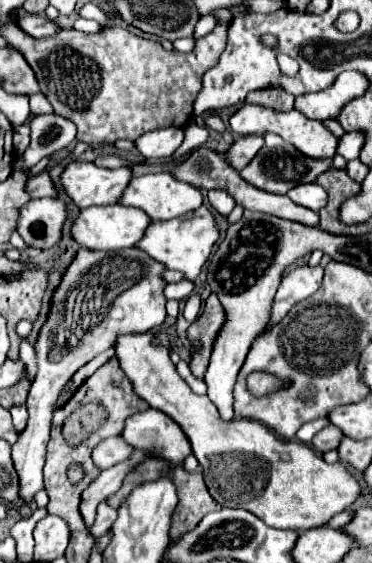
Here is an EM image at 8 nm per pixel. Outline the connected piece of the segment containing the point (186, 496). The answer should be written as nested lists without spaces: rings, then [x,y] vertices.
[[[176,467],[176,471],[172,471],[172,479],[176,479],[176,489],[180,499],[170,531],[170,537],[176,539],[184,531],[190,531],[206,513],[218,511],[220,505],[210,497],[204,479],[198,471],[186,473],[182,467]]]

